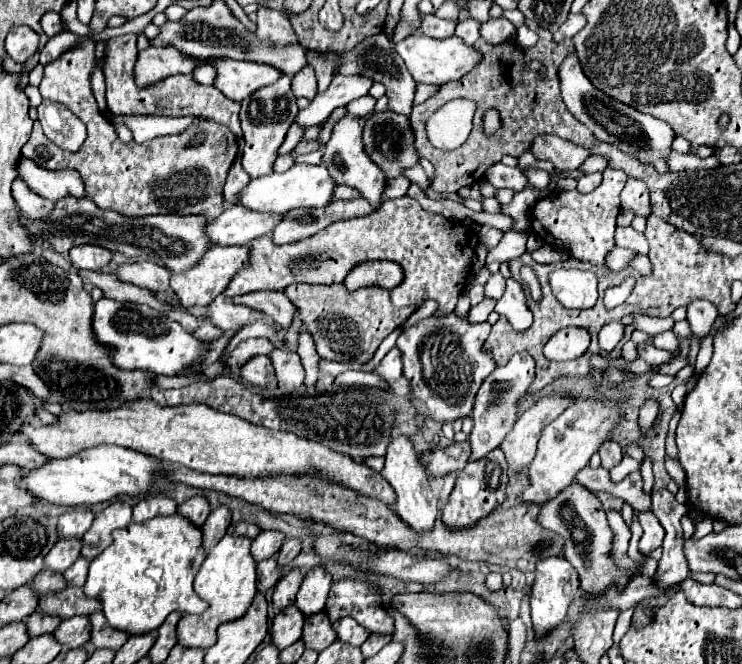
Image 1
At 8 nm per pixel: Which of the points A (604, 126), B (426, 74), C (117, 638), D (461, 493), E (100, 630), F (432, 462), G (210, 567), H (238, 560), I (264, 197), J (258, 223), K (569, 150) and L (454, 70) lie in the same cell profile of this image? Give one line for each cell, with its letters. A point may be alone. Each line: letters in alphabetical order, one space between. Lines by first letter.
A
B L
C E
D
F
G H
I
J
K

